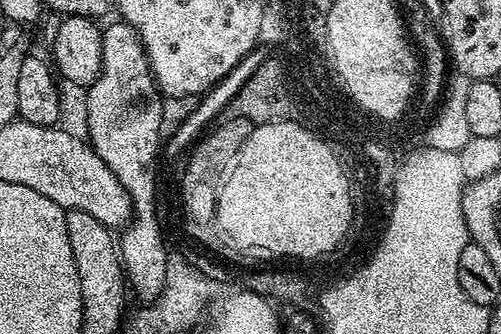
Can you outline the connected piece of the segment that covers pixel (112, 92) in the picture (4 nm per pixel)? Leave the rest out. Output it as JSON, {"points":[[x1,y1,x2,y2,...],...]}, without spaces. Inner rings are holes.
{"points":[[117,22,118,24,112,24,108,28,107,26,103,29,103,54,102,62,103,68,99,72,99,76,91,83,87,90,86,94,86,126,88,128,88,134,86,133,89,145,92,150,98,155,98,157,103,160,108,168,116,176,118,180,124,186,124,190,127,191,129,197,132,199,132,216,131,222,140,222,140,210,158,210,158,200,156,200,156,158,158,156,158,148,162,146,162,138,160,142,160,132,162,130,162,112,158,105,148,104,146,106,133,106,134,101,136,101,142,93,144,93,150,86,152,86,152,77,151,70,148,66,147,54,144,51,144,46,140,42,140,38,134,33,132,26,129,26,125,22]]}

